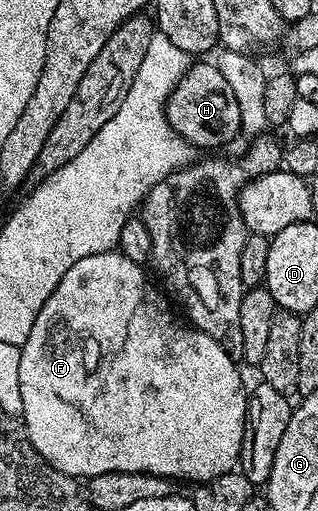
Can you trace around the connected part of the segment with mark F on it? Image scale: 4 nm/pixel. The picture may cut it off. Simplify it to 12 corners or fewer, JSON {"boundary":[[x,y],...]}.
{"boundary":[[77,259],[20,348],[57,471],[238,466],[236,358],[144,266]]}

